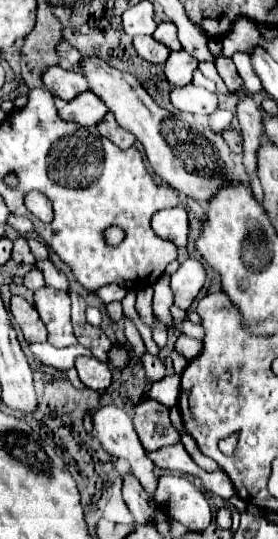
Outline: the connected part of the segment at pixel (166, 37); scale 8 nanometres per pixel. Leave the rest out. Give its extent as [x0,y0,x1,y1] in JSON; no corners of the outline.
[153,23,181,51]

